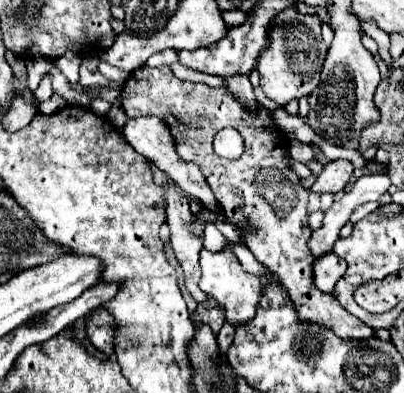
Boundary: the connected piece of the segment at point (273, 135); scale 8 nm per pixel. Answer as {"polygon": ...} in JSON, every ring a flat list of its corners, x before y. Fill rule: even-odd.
{"polygon":[[141,67,139,75,135,75,135,83,125,83,125,87,121,89,121,107,127,113,127,117,155,115,167,123,181,159,195,161,201,167,209,187,213,189,217,201,223,207,227,221,235,227,245,227,243,243,255,255,255,259,259,263,263,263,269,271,273,271,279,277,281,285,289,291,291,301,293,301,301,319,323,323,327,329,331,329,341,339,369,339,369,337,373,337,371,327,363,325,363,321,359,321,351,313,347,313,331,293,319,291,313,283,315,257,311,255,311,251,307,247,307,241,311,239,311,227,307,223,309,191,301,185,301,179,289,167,291,157,289,157,287,137,275,125,269,109,257,107,257,111,247,111,227,89,179,81,169,67,163,67,157,71,151,67],[223,127,235,127,241,133,241,137,245,139,245,149,243,149,243,155,239,159,223,159,213,151,213,137]]}

